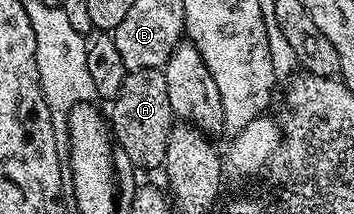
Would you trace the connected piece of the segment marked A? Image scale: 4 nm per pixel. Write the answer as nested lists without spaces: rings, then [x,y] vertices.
[[[134,68],[126,71],[119,94],[111,101],[107,120],[116,147],[137,168],[160,169],[165,163],[167,138],[171,134],[175,117],[167,99],[165,74],[159,68]]]

